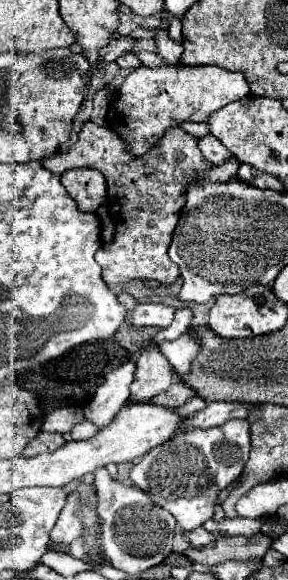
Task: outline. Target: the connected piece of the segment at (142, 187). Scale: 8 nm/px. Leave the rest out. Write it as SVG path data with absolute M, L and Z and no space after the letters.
M92 121L84 123L78 140L68 153L58 153L56 157L52 155L42 161L44 167L54 173L88 167L98 169L106 177L106 207L112 223L116 225L116 235L112 243L104 245L102 251L96 253L96 261L102 267L102 279L108 287L128 283L132 279L154 279L166 285L174 283L180 273L166 251L184 207L186 185L196 177L202 181L208 179L208 183L228 183L240 165L236 157L220 167L208 163L204 155L200 155L198 139L184 133L180 127L166 131L164 139L160 139L158 145L144 157L134 157L126 153L124 143L112 129L98 126Z

